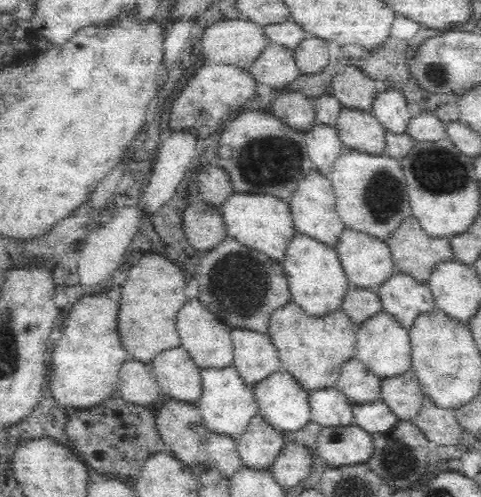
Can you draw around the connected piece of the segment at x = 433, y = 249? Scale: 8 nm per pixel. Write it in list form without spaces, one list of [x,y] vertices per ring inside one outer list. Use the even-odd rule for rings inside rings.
[[[412,215],[403,218],[384,241],[395,271],[409,274],[419,283],[430,276],[434,265],[454,260],[448,238],[434,238],[425,234],[418,219]]]

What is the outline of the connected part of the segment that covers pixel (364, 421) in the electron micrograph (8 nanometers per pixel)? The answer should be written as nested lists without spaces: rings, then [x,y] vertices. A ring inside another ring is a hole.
[[[382,400],[362,404],[352,403],[350,410],[354,424],[370,434],[388,431],[399,422],[399,418]]]

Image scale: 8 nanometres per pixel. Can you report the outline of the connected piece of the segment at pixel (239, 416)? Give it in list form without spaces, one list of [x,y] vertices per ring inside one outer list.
[[[234,365],[206,367],[200,370],[201,392],[196,405],[202,413],[205,426],[210,433],[217,433],[236,438],[244,434],[250,419],[257,414],[257,404],[252,394],[251,385],[240,377]]]

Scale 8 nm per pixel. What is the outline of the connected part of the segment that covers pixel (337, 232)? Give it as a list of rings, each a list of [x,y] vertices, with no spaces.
[[[315,170],[298,182],[298,188],[296,188],[294,196],[290,198],[288,206],[295,232],[312,237],[327,245],[334,245],[340,240],[345,227],[335,209],[335,189],[329,178],[322,173]]]

